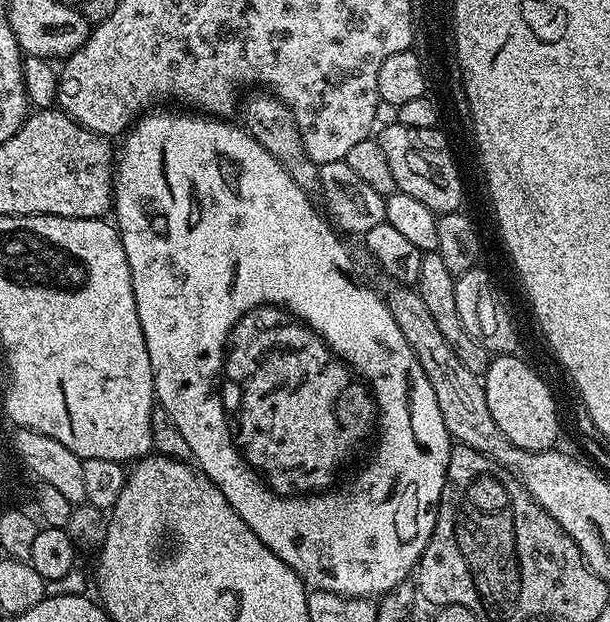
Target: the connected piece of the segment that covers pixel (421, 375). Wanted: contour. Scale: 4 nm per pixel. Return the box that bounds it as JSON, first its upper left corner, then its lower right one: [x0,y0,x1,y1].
[114,110,454,598]

